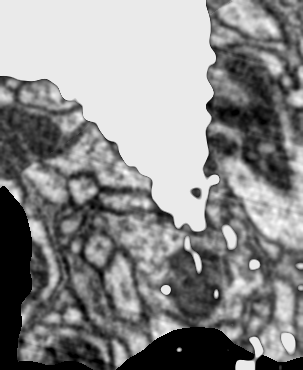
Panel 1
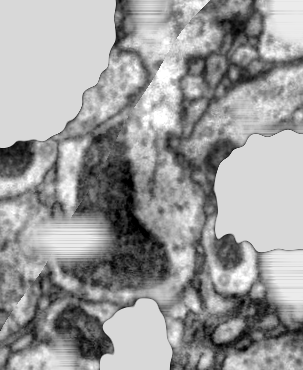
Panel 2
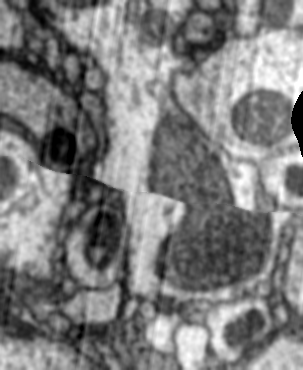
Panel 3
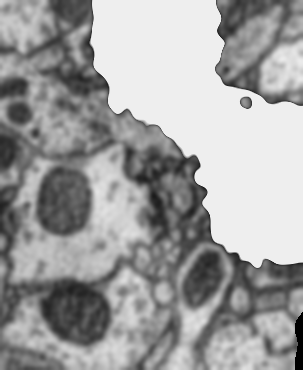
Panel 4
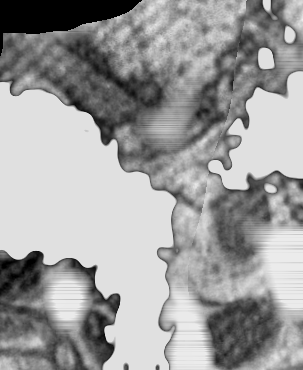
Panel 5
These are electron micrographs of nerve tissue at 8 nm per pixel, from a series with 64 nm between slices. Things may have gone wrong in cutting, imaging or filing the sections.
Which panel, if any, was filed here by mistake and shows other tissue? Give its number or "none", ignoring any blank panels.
1

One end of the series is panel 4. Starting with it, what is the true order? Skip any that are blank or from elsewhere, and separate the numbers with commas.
4, 5, 2, 3

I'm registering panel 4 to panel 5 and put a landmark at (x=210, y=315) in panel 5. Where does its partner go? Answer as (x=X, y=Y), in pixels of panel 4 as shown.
(x=100, y=295)

